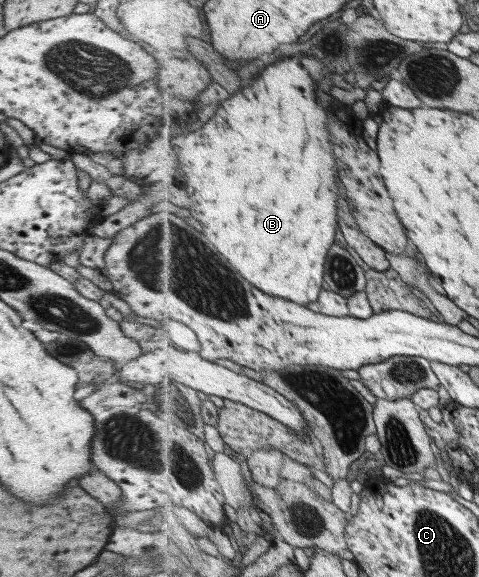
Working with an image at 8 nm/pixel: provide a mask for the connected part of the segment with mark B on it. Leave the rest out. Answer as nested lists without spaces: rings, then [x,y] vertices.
[[[300,58],[278,62],[263,69],[261,75],[250,81],[239,91],[236,91],[228,99],[220,102],[214,118],[208,122],[208,126],[200,132],[194,132],[194,126],[185,132],[178,132],[173,135],[175,146],[178,148],[179,165],[181,172],[178,178],[182,180],[182,188],[188,188],[192,194],[194,206],[192,206],[192,216],[202,222],[202,232],[218,246],[218,250],[240,270],[240,274],[246,280],[250,280],[252,285],[260,288],[266,294],[280,297],[292,302],[309,305],[316,302],[325,288],[325,267],[330,249],[335,245],[336,234],[338,234],[338,196],[342,188],[338,184],[338,166],[336,166],[336,154],[330,142],[330,130],[328,130],[329,108],[322,108],[316,100],[316,90],[325,89],[319,81],[310,76],[310,72],[302,66]]]

